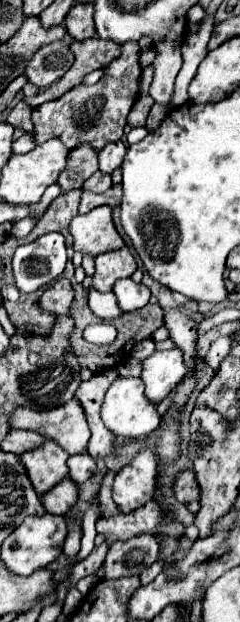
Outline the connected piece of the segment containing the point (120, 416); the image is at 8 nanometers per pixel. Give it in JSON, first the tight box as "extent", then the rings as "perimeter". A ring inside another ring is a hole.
{"extent":[102,377,162,439],"perimeter":[[[120,377],[112,383],[102,405],[102,421],[106,423],[106,427],[110,427],[110,431],[114,431],[114,435],[132,439],[144,437],[160,425],[160,419],[162,415],[158,413],[158,403],[148,401],[148,397],[144,395],[144,381],[140,377]]]}

